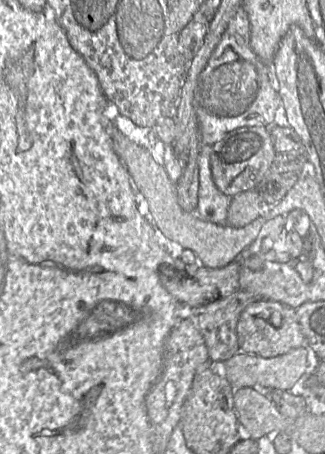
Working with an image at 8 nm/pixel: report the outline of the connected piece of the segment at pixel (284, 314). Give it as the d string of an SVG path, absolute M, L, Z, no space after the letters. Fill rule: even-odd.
M260 300L248 305L239 316L236 333L240 351L263 358L283 355L306 345L295 309L275 301Z

